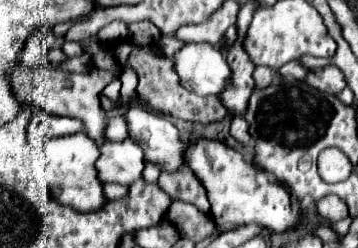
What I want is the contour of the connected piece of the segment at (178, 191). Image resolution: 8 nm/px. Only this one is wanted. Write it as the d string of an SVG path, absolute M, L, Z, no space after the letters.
M190 167L180 169L180 173L162 173L158 185L172 197L172 199L180 199L186 203L196 205L200 211L208 213L208 201L206 201L206 191L204 185L198 177L194 177L194 173L190 171Z

